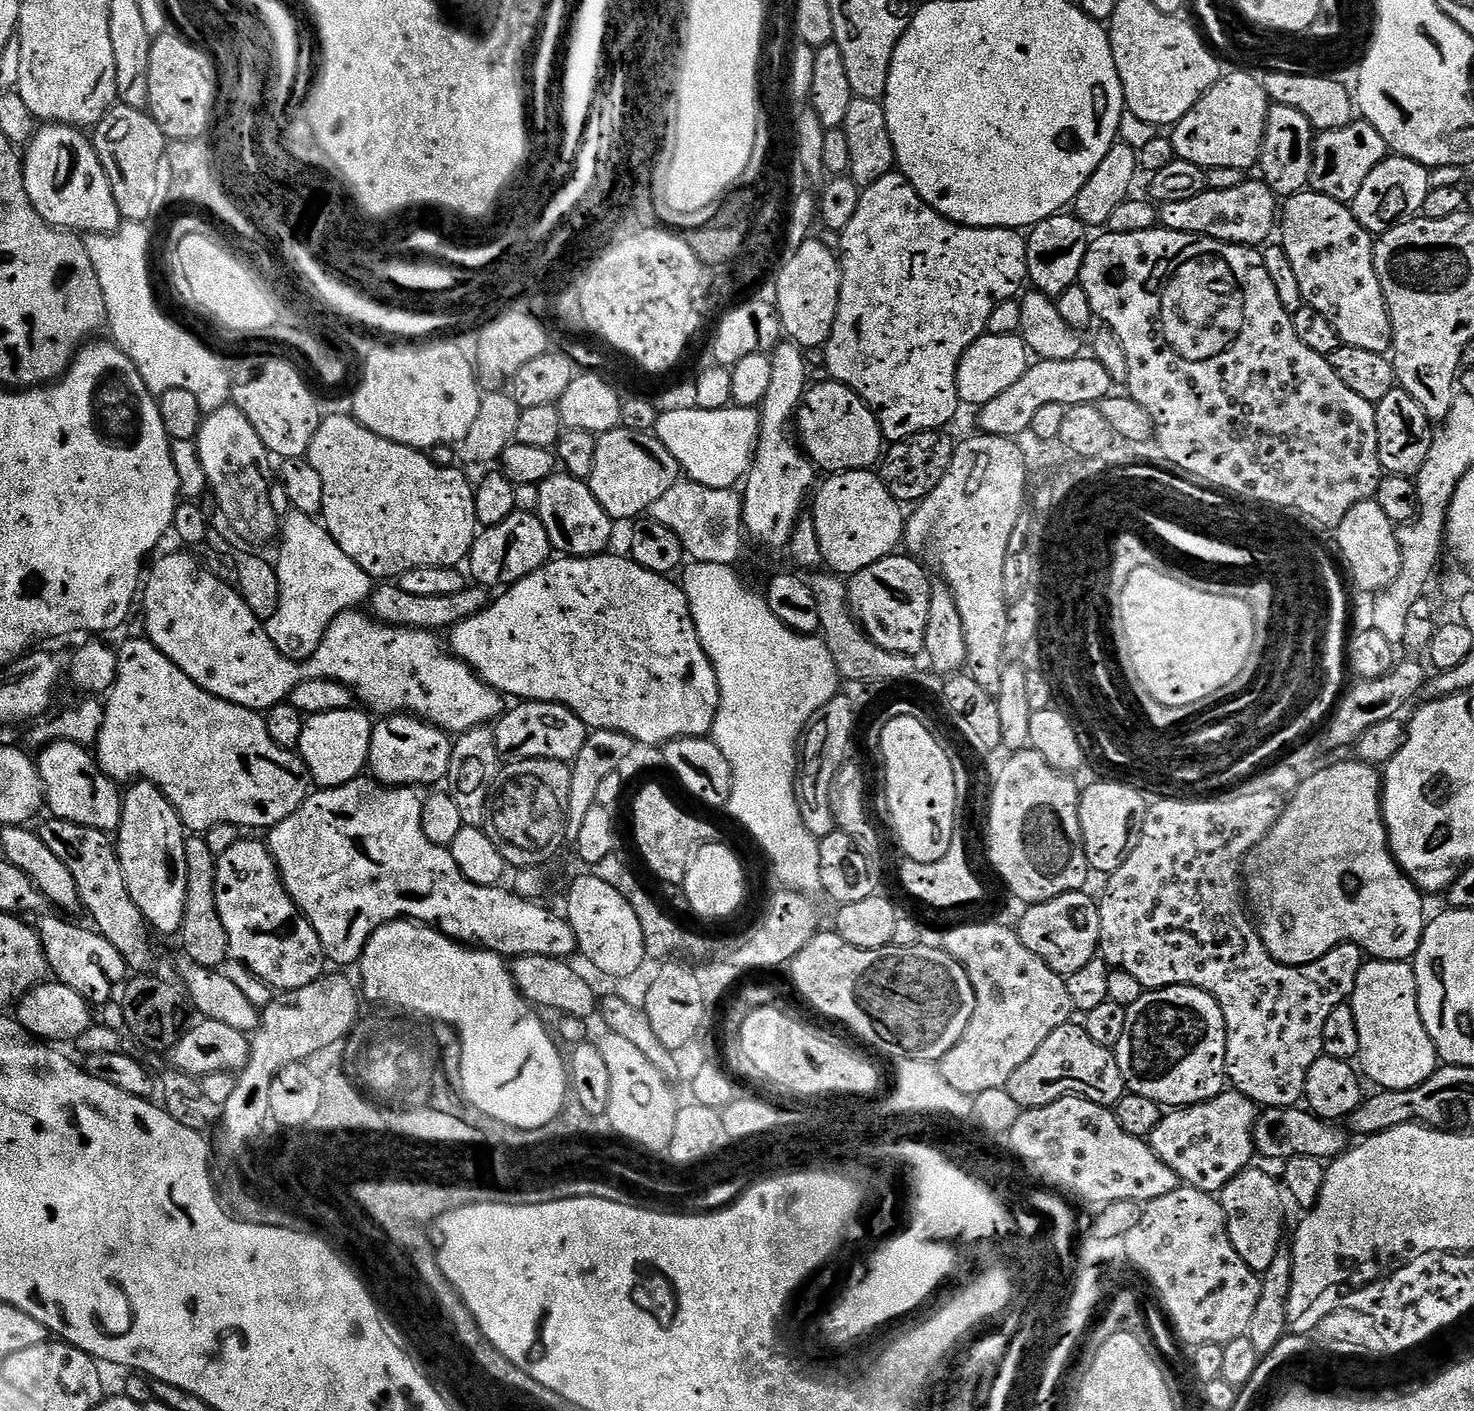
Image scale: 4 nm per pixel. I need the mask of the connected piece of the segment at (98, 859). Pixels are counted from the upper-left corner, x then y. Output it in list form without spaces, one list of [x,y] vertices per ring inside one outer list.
[[[55,818],[48,820],[43,827],[39,827],[40,837],[69,867],[70,874],[74,875],[81,907],[86,909],[86,912],[88,908],[91,918],[96,922],[95,929],[122,954],[123,960],[133,973],[149,973],[154,964],[154,954],[149,940],[150,926],[135,906],[134,900],[130,898],[125,874],[122,873],[121,862],[117,858],[115,843],[107,833],[94,830],[92,827]]]

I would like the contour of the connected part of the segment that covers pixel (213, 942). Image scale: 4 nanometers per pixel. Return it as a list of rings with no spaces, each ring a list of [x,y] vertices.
[[[192,834],[184,841],[186,846],[186,910],[184,921],[178,933],[184,939],[184,953],[187,959],[193,960],[203,968],[219,969],[229,959],[226,926],[222,926],[222,918],[218,918],[214,890],[216,889],[216,856],[210,854],[210,846],[206,846],[203,835]]]

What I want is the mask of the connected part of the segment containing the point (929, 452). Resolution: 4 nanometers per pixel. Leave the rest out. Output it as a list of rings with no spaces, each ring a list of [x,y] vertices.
[[[947,431],[919,432],[905,440],[897,440],[885,451],[879,465],[880,481],[890,490],[890,494],[901,505],[912,506],[925,500],[942,482],[942,478],[950,470],[950,462],[956,453],[957,441],[947,436]]]

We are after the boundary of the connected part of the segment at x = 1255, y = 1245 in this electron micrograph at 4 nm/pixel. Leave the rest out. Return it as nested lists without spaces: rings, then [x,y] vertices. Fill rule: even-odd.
[[[1249,1166],[1225,1186],[1218,1194],[1222,1210],[1226,1214],[1230,1242],[1238,1250],[1238,1258],[1258,1274],[1263,1274],[1282,1251],[1284,1240],[1284,1198],[1282,1184],[1268,1172],[1257,1166]]]

